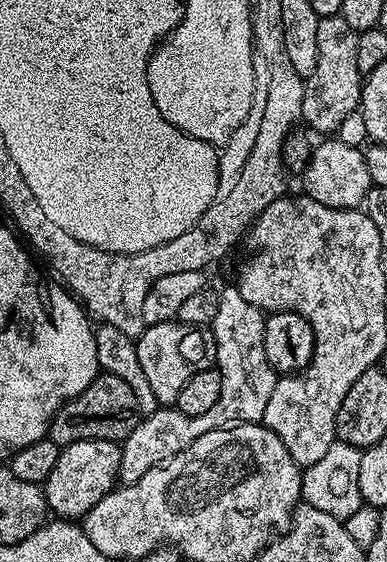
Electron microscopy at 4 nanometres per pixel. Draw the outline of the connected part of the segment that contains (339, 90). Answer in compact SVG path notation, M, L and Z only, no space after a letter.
M321 16L318 22L318 66L304 82L301 121L320 134L339 133L346 114L357 111L364 76L358 70L358 34L339 16Z

